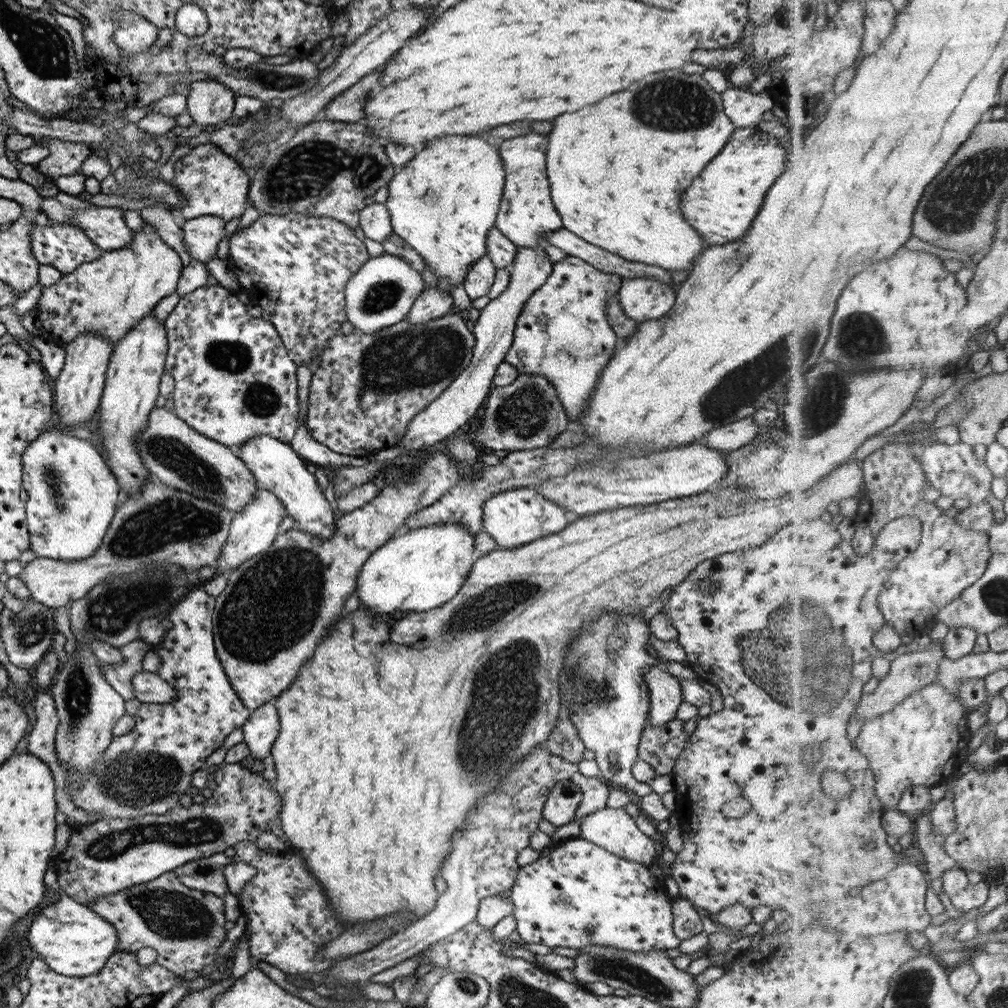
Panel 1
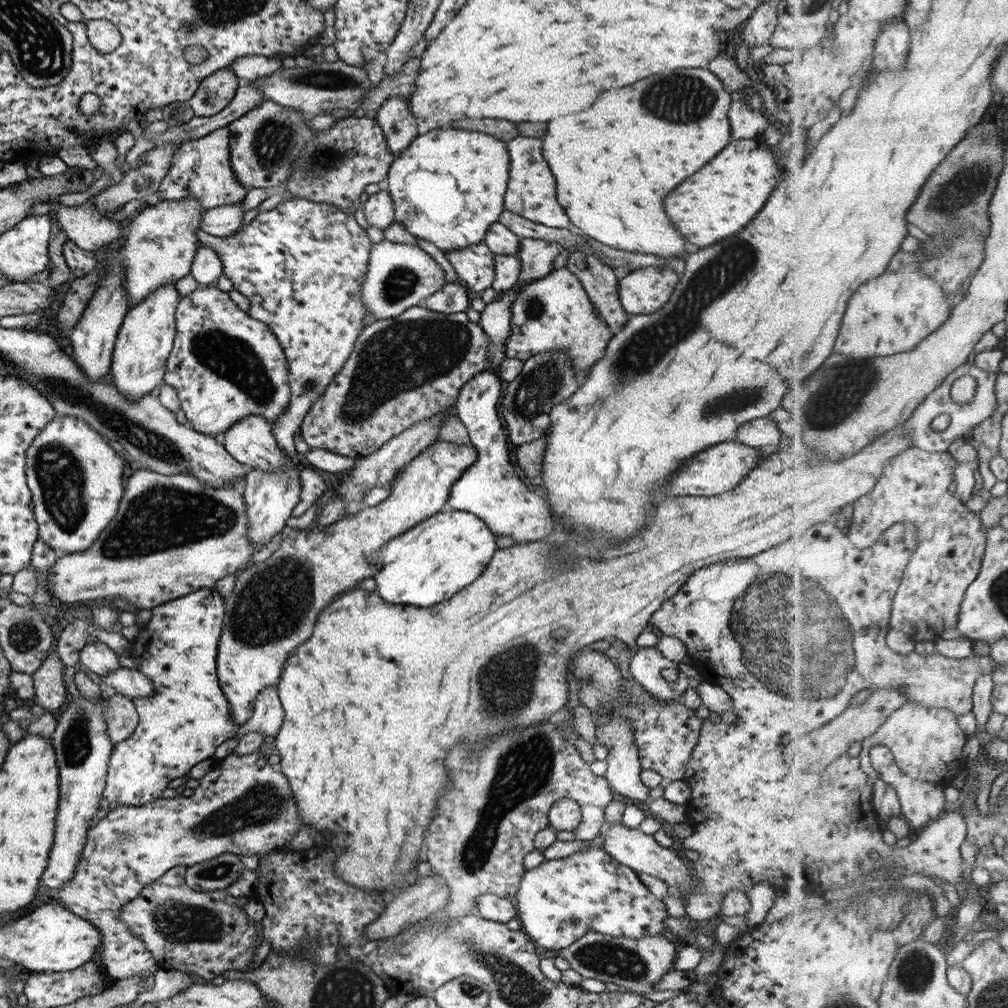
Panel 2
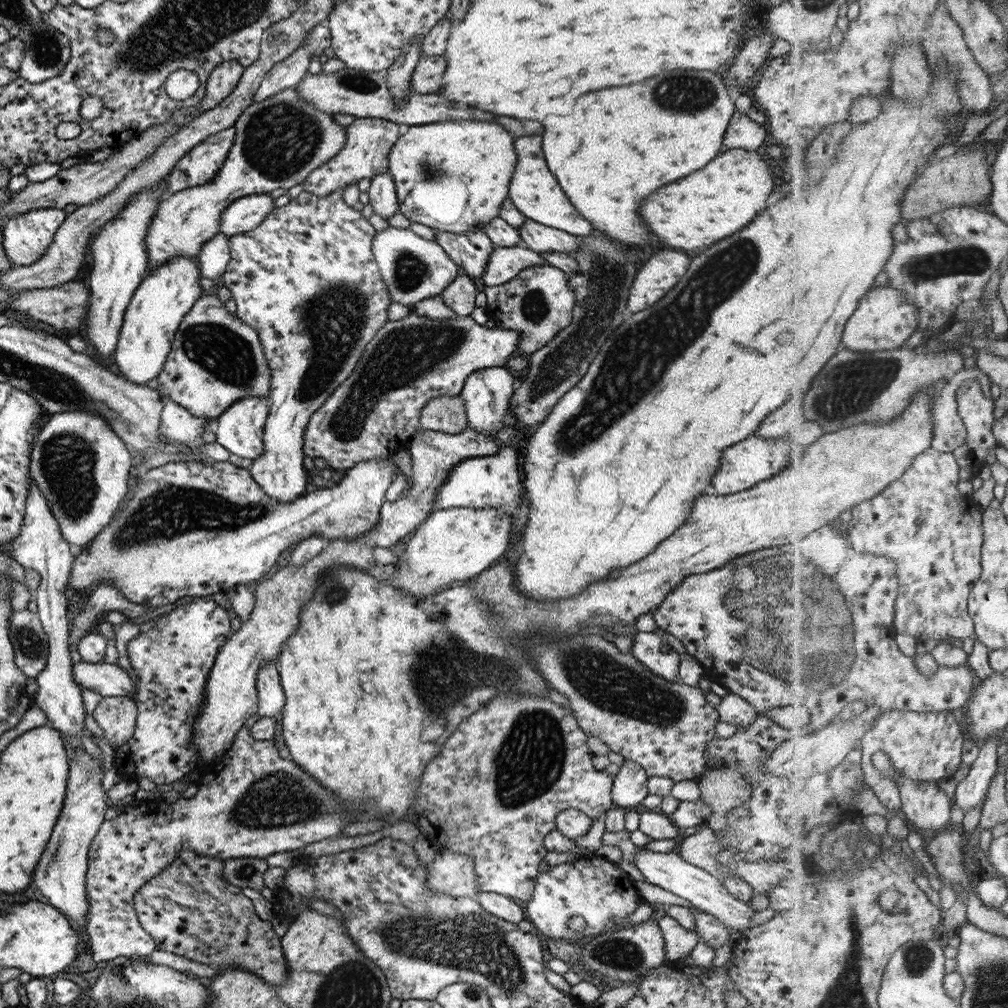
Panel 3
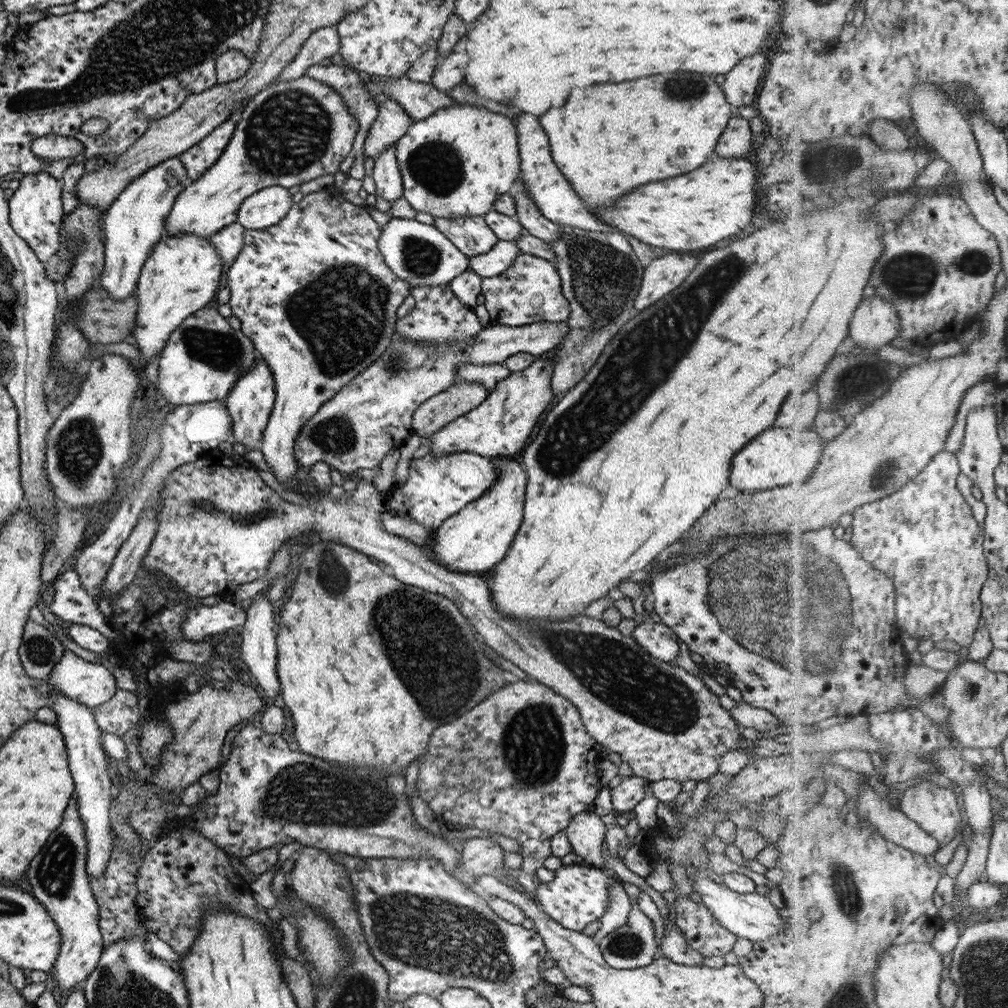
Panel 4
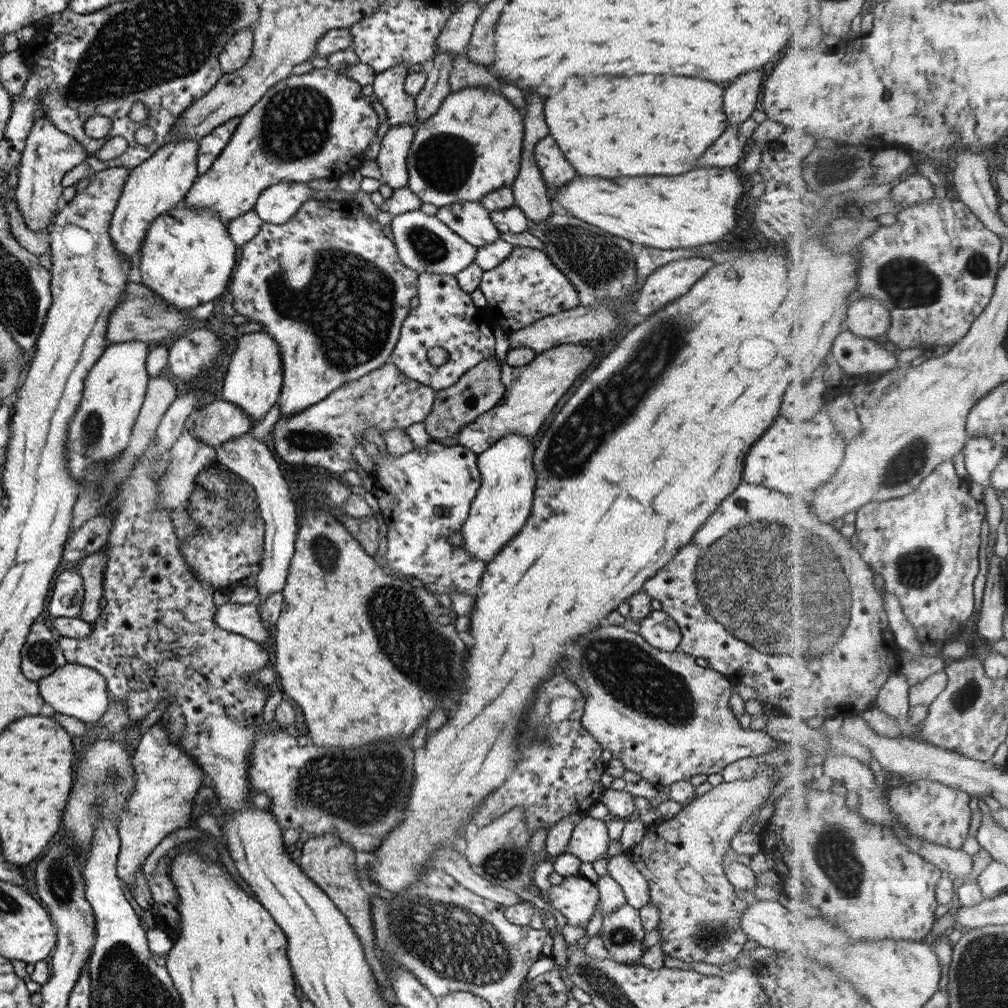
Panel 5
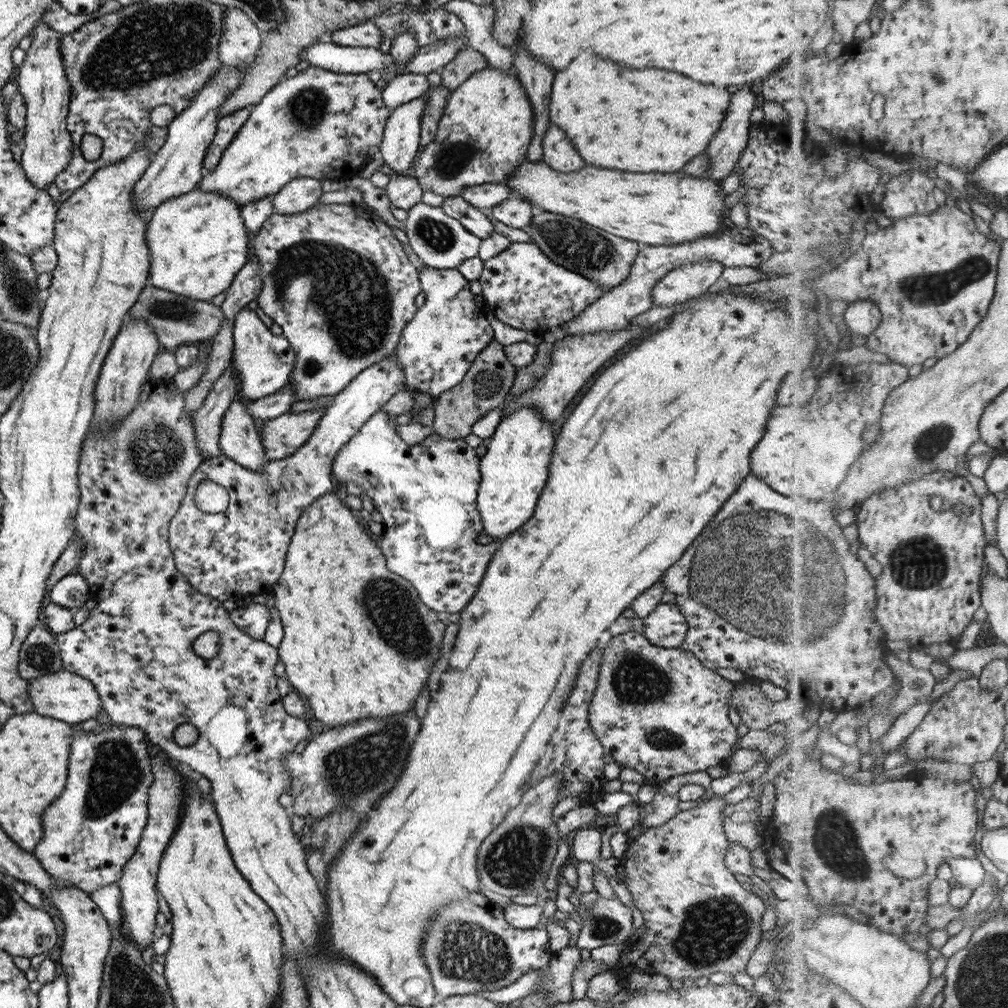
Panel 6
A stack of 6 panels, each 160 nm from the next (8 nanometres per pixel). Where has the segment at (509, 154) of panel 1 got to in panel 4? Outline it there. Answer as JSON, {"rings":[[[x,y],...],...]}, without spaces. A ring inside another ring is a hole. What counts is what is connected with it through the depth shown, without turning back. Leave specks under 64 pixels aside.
{"rings":[[[527,112],[517,114],[517,146],[520,159],[519,182],[526,188],[528,195],[533,199],[534,205],[544,216],[545,220],[559,226],[569,228],[579,228],[585,232],[610,233],[613,228],[601,224],[587,212],[583,206],[583,201],[573,192],[571,185],[566,178],[561,176],[561,172],[555,168],[551,154],[549,154],[549,144],[545,138],[545,132],[541,130],[539,122],[535,116]]]}

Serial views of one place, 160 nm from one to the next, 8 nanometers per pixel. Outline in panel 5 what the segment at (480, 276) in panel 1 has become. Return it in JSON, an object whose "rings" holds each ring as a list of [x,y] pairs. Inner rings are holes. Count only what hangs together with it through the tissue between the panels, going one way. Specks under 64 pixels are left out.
{"rings":[[[459,201],[439,207],[434,215],[441,224],[475,248],[491,244],[500,238],[490,222],[490,212],[477,201]]]}

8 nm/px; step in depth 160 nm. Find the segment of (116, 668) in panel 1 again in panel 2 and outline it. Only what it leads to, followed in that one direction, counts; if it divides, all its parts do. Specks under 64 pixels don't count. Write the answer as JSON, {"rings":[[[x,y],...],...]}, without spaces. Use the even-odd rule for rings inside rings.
{"rings":[[[86,642],[79,651],[78,662],[99,678],[119,666],[118,655],[101,642]]]}

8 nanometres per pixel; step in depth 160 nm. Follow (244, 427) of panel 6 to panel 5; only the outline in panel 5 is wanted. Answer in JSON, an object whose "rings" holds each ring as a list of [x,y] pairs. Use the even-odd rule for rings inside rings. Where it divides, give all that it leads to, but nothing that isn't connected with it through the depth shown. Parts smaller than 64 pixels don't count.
{"rings":[[[245,433],[221,443],[217,447],[215,460],[249,484],[258,500],[260,515],[264,522],[264,557],[253,584],[257,590],[257,598],[253,602],[257,611],[259,611],[257,606],[259,602],[263,602],[269,594],[281,592],[283,589],[296,535],[294,500],[272,453],[262,441]]]}

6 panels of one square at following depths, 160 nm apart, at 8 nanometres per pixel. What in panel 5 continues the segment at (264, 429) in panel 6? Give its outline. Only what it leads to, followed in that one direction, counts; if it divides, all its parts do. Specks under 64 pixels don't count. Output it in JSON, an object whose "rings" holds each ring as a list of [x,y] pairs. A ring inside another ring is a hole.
{"rings":[[[385,364],[379,369],[350,381],[347,385],[330,392],[323,400],[288,417],[279,417],[270,431],[273,454],[290,465],[305,465],[326,468],[329,473],[344,473],[353,470],[356,464],[351,449],[357,437],[364,439],[362,432],[373,424],[380,436],[386,430],[407,428],[421,423],[431,412],[435,390],[417,380],[407,378],[394,365]]]}

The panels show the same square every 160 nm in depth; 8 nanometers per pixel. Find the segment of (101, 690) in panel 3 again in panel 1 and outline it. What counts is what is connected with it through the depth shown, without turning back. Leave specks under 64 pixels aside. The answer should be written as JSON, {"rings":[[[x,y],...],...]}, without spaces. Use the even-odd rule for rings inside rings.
{"rings":[[[136,672],[130,680],[133,697],[139,703],[169,704],[176,698],[176,689],[154,672]]]}

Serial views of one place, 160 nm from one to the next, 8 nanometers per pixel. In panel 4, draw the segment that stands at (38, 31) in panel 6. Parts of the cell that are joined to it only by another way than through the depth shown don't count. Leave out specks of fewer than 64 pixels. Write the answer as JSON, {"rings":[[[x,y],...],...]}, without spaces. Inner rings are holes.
{"rings":[[[43,135],[31,141],[31,153],[45,161],[67,159],[79,155],[83,148],[77,139],[59,135]],[[44,170],[25,173],[18,181],[19,186],[8,198],[9,226],[27,243],[39,262],[45,262],[58,251],[61,241],[60,231],[65,216],[60,199],[61,183]]]}

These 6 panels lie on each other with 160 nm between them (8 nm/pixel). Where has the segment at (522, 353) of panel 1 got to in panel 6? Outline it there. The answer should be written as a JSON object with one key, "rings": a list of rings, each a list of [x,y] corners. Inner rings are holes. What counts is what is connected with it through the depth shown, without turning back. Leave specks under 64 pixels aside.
{"rings":[[[510,242],[509,246],[493,258],[482,262],[480,275],[476,278],[481,286],[481,296],[486,309],[503,324],[526,330],[537,337],[551,326],[559,326],[571,320],[605,291],[596,280],[568,271],[551,262],[531,242]]]}

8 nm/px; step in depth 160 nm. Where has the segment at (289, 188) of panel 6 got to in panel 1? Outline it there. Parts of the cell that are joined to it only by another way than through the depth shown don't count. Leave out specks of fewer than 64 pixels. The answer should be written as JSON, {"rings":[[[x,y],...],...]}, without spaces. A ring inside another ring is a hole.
{"rings":[[[197,216],[184,220],[184,222],[180,222],[179,225],[182,231],[182,239],[191,261],[199,261],[206,264],[210,258],[216,258],[215,251],[217,243],[224,236],[223,230],[225,226],[223,220],[219,220],[217,216]]]}

